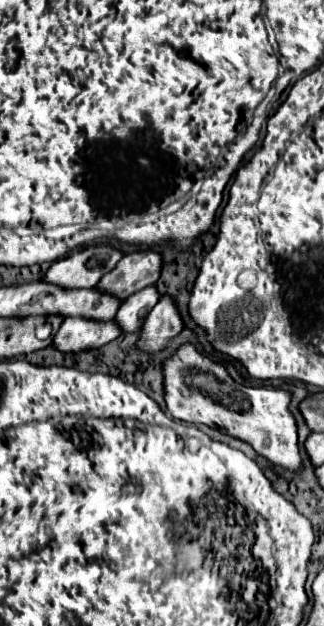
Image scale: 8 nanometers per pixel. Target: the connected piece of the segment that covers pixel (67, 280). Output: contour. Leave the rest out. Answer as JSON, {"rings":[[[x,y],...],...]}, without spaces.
{"rings":[[[108,243],[90,245],[82,251],[76,251],[64,259],[58,259],[52,263],[52,267],[46,271],[44,281],[50,281],[54,285],[62,287],[94,287],[106,275],[116,267],[124,253]]]}

